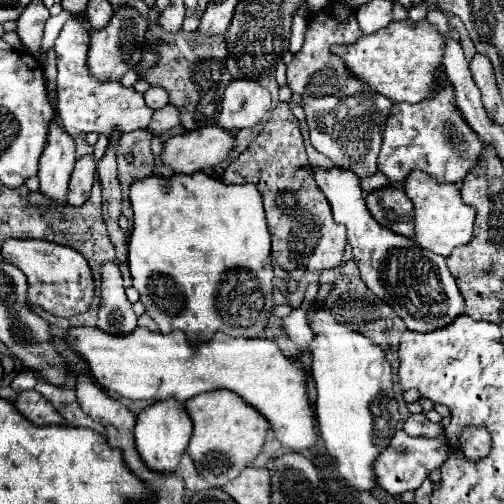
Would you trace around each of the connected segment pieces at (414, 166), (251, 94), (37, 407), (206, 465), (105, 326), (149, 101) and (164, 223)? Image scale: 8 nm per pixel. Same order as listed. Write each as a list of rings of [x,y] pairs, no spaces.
[[[448,80],[442,82],[442,90],[418,104],[394,104],[386,122],[384,142],[378,156],[378,170],[388,176],[392,184],[402,184],[412,170],[432,174],[438,182],[460,184],[462,178],[474,168],[482,154],[482,142],[472,128],[464,122],[454,108],[454,90]]]
[[[232,80],[224,90],[218,126],[230,132],[254,128],[270,110],[270,92],[252,80]]]
[[[22,390],[16,400],[14,406],[20,414],[24,414],[30,422],[44,426],[44,424],[62,424],[62,416],[58,414],[58,410],[38,392],[34,390]]]
[[[232,390],[204,392],[190,398],[186,402],[186,410],[194,422],[188,452],[202,478],[216,488],[222,488],[226,482],[236,478],[260,454],[266,432],[270,430],[268,420],[256,412],[254,406],[248,406],[248,402],[244,402],[238,394],[232,394]]]
[[[104,262],[102,274],[102,302],[98,312],[98,328],[112,334],[126,334],[136,328],[136,314],[132,302],[124,294],[122,274],[116,262]]]
[[[150,86],[146,92],[144,92],[144,100],[146,100],[146,106],[152,108],[152,110],[158,110],[158,108],[164,108],[168,104],[168,94],[164,88],[154,88]]]
[[[196,172],[196,174],[172,174],[170,178],[162,180],[156,174],[138,178],[130,186],[130,204],[134,212],[134,228],[128,242],[128,266],[132,272],[134,288],[140,292],[140,302],[146,306],[146,314],[160,326],[162,334],[170,334],[172,330],[182,330],[188,338],[204,338],[208,340],[216,332],[224,332],[230,336],[246,336],[256,338],[264,332],[264,326],[270,318],[270,310],[274,306],[274,286],[272,286],[272,258],[270,258],[270,232],[264,218],[262,198],[254,184],[232,186],[224,184],[220,178],[214,178],[210,172]]]

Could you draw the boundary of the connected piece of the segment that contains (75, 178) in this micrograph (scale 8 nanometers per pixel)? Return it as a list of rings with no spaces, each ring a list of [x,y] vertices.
[[[82,156],[76,160],[76,166],[70,178],[70,188],[68,188],[70,206],[82,206],[90,198],[94,172],[96,172],[96,164],[92,156]]]

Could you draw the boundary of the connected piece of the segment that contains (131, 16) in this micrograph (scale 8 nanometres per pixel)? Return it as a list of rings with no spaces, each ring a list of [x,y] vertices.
[[[122,6],[118,12],[114,12],[114,18],[110,18],[108,26],[94,30],[90,40],[90,52],[88,52],[88,68],[90,74],[98,80],[120,80],[124,72],[134,68],[140,62],[142,56],[142,40],[146,34],[148,22],[144,16],[138,14],[132,6]]]

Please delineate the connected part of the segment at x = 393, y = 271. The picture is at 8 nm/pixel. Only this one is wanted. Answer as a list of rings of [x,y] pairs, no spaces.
[[[310,164],[310,170],[332,206],[334,220],[344,224],[348,230],[348,244],[352,246],[354,260],[366,286],[396,310],[408,330],[440,330],[442,326],[448,326],[448,322],[452,322],[456,316],[464,314],[464,298],[456,286],[456,280],[448,272],[446,260],[430,250],[424,250],[414,240],[380,226],[372,214],[368,214],[360,178],[356,178],[356,174],[340,166],[320,168]]]

